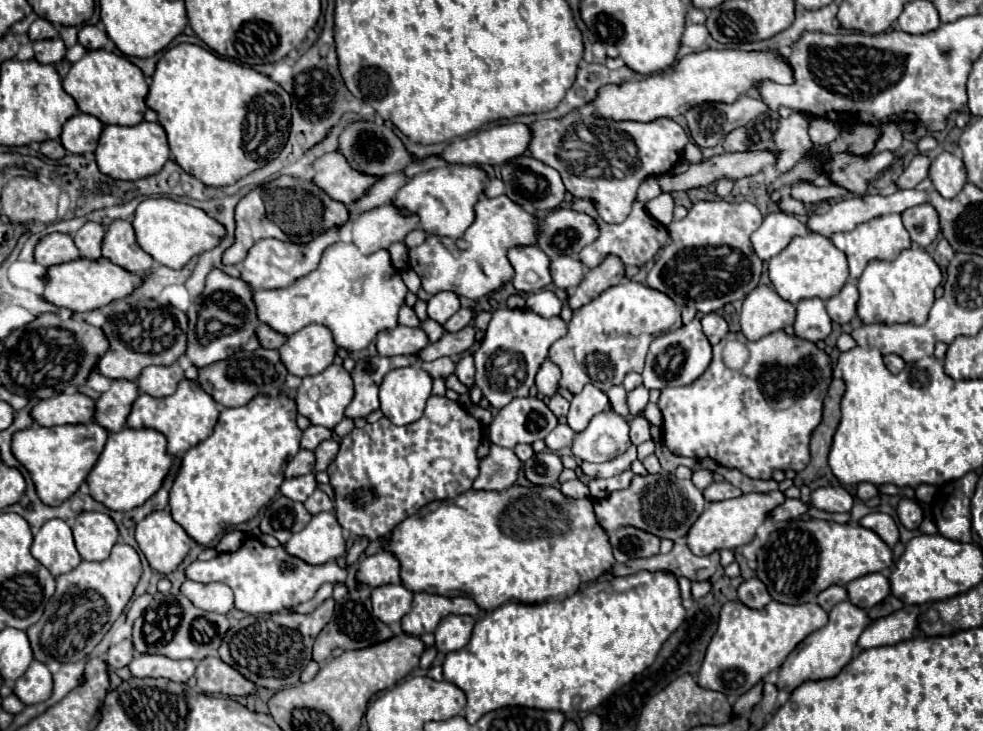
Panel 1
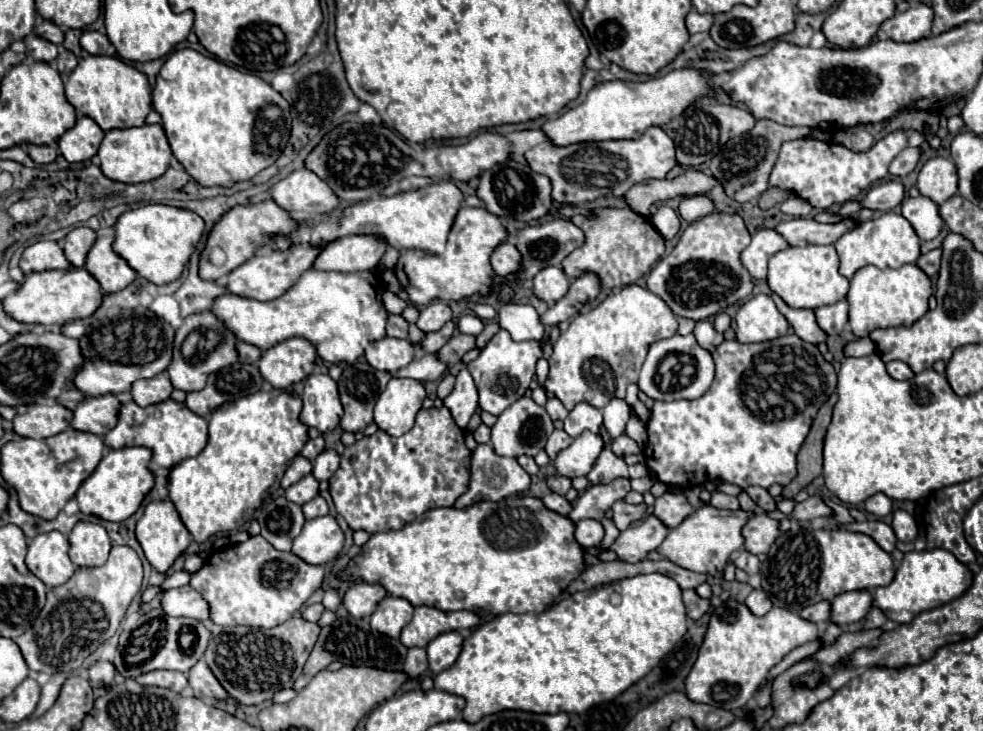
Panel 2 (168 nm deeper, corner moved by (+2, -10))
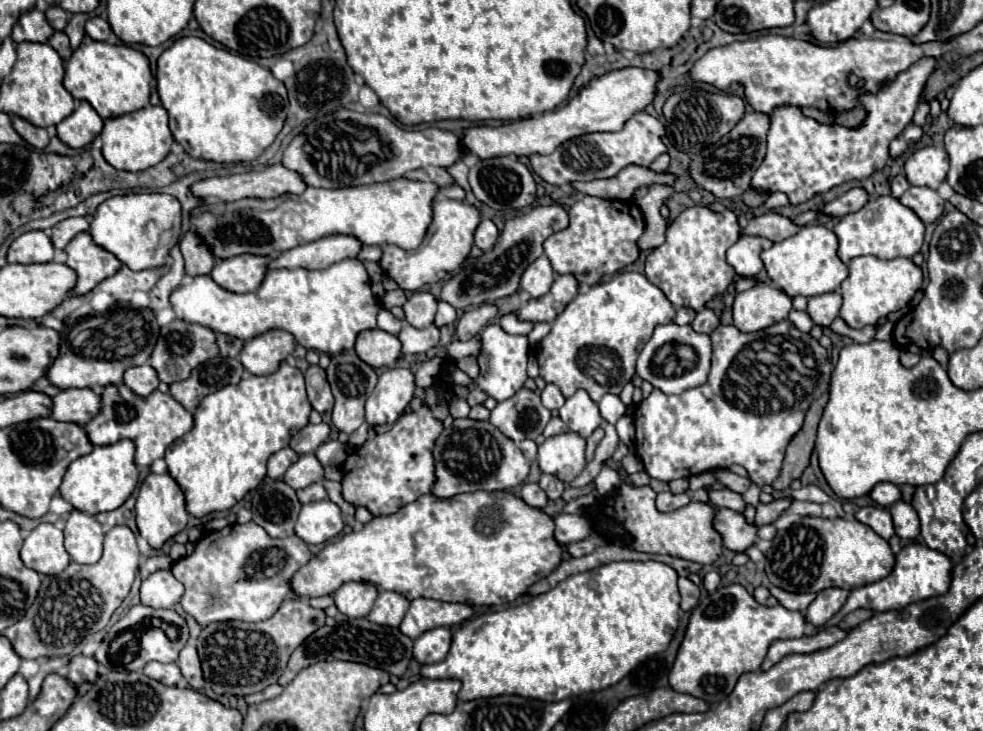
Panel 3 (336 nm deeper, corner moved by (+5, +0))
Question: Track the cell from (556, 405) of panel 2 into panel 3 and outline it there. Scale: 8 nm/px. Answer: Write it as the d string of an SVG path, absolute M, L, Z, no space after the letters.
M546 385L542 391L542 403L548 409L560 409L564 405L564 395L560 393L560 389L556 385Z

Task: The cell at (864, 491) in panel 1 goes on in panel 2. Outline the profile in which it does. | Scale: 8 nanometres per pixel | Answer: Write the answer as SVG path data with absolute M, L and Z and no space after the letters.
M875 493L865 501L865 509L877 517L883 517L883 515L891 513L891 499L883 493Z

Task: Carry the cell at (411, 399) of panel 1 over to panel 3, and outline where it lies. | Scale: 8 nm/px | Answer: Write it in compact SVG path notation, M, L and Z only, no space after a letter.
M386 369L376 383L374 393L366 399L366 421L370 425L384 425L384 423L394 423L398 415L408 407L412 393L414 393L414 375L410 369Z

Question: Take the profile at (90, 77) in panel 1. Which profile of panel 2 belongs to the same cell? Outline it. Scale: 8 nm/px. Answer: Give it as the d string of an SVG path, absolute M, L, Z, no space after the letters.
M87 55L79 61L65 83L65 97L77 115L91 117L103 131L141 127L151 111L151 87L143 73L117 57Z

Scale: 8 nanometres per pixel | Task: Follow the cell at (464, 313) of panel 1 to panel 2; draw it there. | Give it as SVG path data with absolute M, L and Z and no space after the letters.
M441 331L427 333L427 339L423 341L421 351L423 351L423 353L437 353L445 343L447 343L447 337L445 337Z

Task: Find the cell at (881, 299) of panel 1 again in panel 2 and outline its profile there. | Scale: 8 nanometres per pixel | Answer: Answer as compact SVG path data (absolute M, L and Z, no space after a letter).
M867 265L859 269L847 293L849 323L855 337L867 337L875 327L911 327L929 311L931 279L917 265L903 265L899 269L879 269Z

